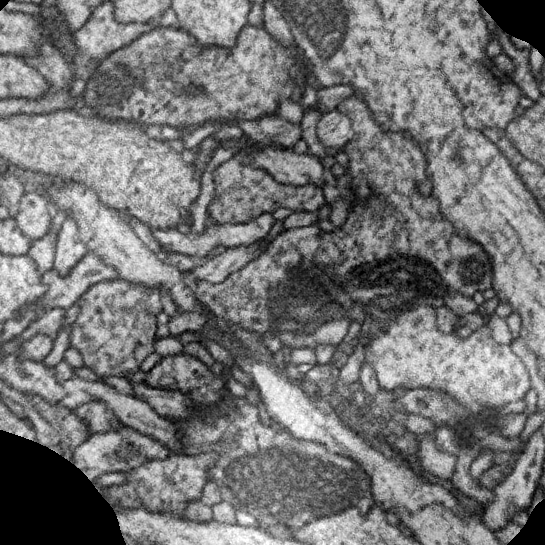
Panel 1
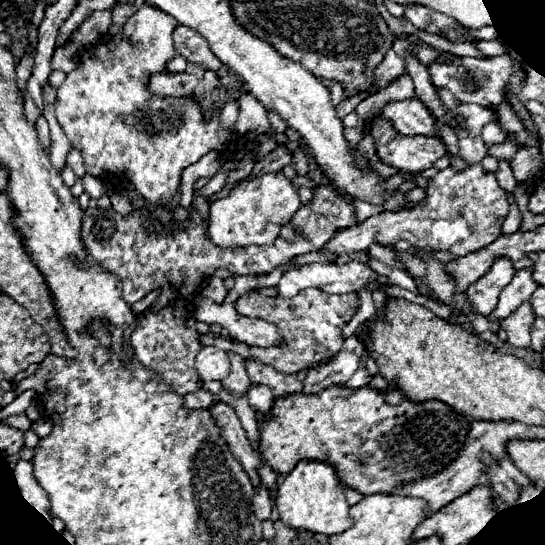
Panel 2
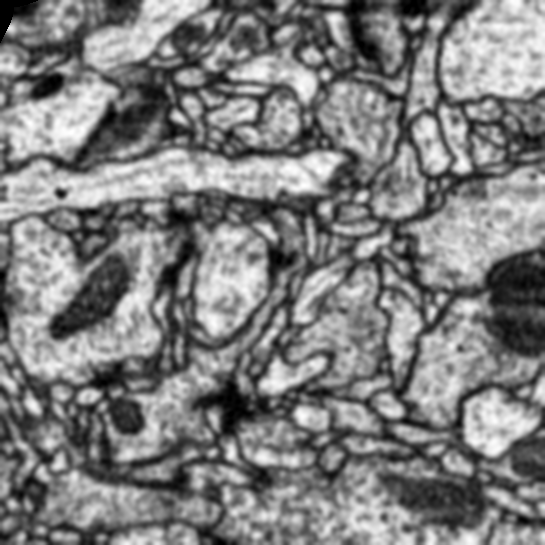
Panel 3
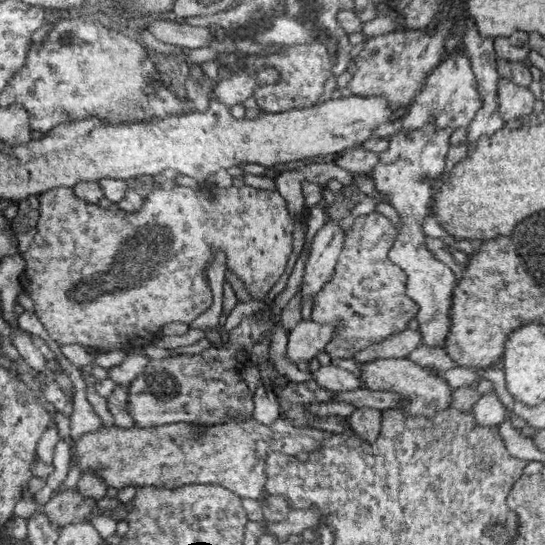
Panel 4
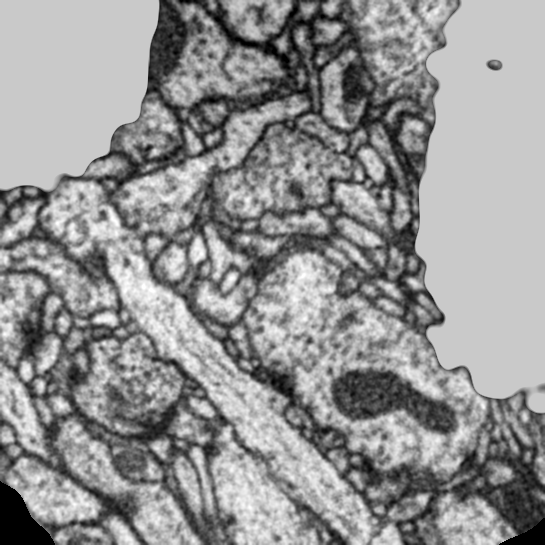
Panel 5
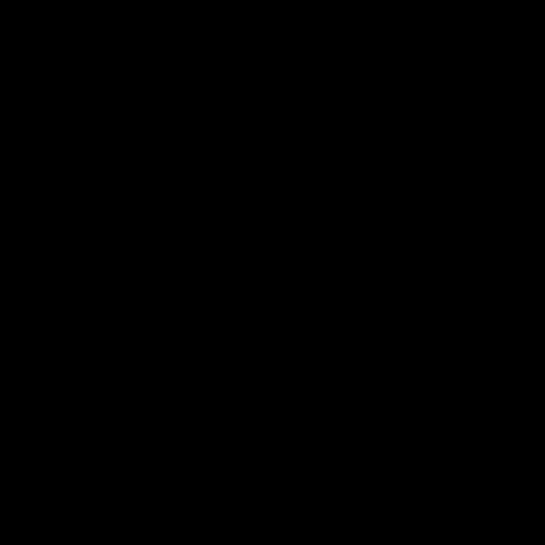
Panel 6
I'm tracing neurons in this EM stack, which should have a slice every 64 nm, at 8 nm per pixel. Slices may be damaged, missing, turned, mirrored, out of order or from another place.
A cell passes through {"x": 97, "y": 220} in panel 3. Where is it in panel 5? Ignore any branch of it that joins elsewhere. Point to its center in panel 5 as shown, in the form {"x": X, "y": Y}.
{"x": 338, "y": 456}

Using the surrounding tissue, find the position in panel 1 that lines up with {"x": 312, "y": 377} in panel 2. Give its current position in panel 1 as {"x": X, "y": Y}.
{"x": 236, "y": 134}

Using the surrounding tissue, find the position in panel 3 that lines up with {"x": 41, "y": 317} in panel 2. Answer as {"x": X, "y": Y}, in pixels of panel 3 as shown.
{"x": 160, "y": 515}

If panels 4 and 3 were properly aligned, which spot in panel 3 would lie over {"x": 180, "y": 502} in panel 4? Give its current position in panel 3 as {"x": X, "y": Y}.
{"x": 147, "y": 542}

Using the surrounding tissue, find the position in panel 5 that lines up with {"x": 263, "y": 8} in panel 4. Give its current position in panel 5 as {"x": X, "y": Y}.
{"x": 111, "y": 422}

